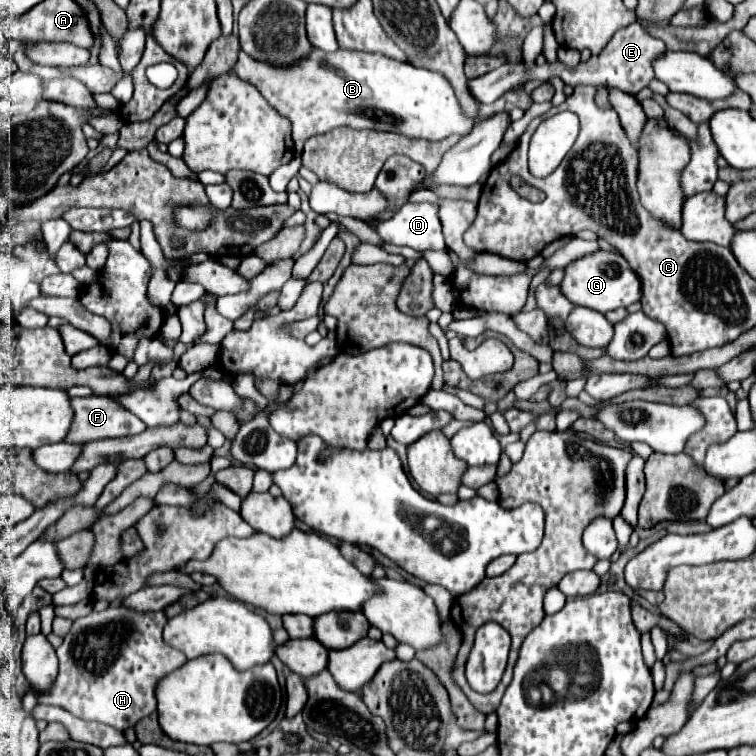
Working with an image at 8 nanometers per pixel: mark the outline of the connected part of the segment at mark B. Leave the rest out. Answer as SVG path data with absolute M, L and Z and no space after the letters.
M317 48L303 62L291 68L273 68L249 58L243 50L235 64L235 72L257 86L265 100L293 124L295 150L303 150L305 138L325 134L337 126L369 128L439 142L451 134L465 136L473 130L475 120L463 114L453 86L443 74L417 68L381 54L337 50L325 54Z

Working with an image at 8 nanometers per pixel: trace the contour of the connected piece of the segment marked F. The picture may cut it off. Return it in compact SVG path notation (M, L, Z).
M87 396L87 398L71 398L71 406L75 410L73 430L65 438L71 444L99 440L99 438L121 438L135 436L145 430L145 424L119 406L109 396Z

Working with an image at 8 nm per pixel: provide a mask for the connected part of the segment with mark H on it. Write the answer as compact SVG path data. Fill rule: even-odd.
M123 604L109 606L105 610L91 612L87 616L73 620L71 630L63 636L63 644L57 648L59 676L53 684L53 690L39 698L39 704L51 704L51 706L65 708L67 712L71 712L73 716L81 720L103 722L117 730L135 726L143 716L149 716L151 712L155 712L155 706L157 706L155 690L157 690L159 680L167 676L169 672L177 670L177 666L183 666L187 662L181 650L169 646L163 640L163 628L167 620L169 618L163 610L137 612Z

